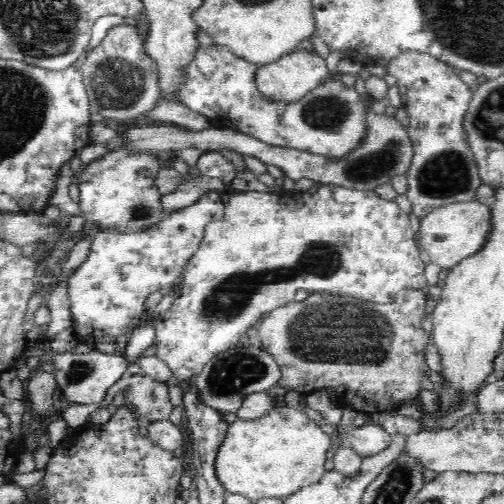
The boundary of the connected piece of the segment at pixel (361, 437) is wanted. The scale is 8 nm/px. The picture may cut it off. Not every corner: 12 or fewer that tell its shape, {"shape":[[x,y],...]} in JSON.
{"shape":[[369,422],[345,428],[345,444],[360,458],[388,447],[388,432]]}

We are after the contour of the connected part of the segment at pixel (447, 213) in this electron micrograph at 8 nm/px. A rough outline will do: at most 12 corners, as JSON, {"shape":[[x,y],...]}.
{"shape":[[485,201],[424,213],[418,244],[426,262],[451,269],[487,231]]}

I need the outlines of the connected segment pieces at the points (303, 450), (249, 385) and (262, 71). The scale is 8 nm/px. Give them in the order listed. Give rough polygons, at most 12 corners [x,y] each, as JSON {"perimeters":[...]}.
{"perimeters":[[[273,403],[216,453],[227,492],[286,496],[326,472],[329,435]],[[258,338],[214,353],[196,373],[202,404],[236,413],[281,377]],[[296,46],[259,65],[259,90],[295,99],[330,76],[326,60]]]}

